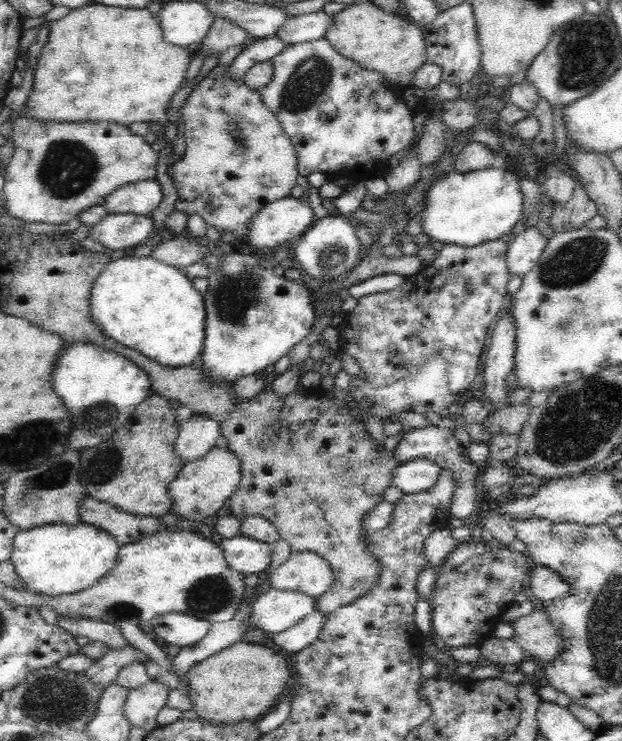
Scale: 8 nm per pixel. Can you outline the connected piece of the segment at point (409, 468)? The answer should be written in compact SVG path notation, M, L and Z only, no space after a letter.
M428 459L406 461L396 468L392 485L400 488L404 495L415 495L435 485L440 469L440 466Z

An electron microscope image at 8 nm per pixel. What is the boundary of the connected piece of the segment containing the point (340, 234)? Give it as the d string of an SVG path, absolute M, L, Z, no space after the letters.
M343 215L327 216L322 220L318 218L295 243L295 264L304 269L308 276L324 282L354 270L360 262L360 241L355 231L354 225L350 226L350 221Z

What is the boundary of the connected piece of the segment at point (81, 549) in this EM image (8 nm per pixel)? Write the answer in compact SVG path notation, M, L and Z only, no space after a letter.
M56 522L18 530L13 539L9 560L18 578L30 592L51 597L79 593L94 585L115 565L120 550L116 538L91 523L68 525Z

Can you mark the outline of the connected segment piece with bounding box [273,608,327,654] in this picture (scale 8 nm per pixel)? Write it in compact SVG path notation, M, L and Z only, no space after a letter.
M317 608L307 614L298 624L279 633L274 633L274 647L282 652L296 654L306 648L321 633L326 614L322 614Z

